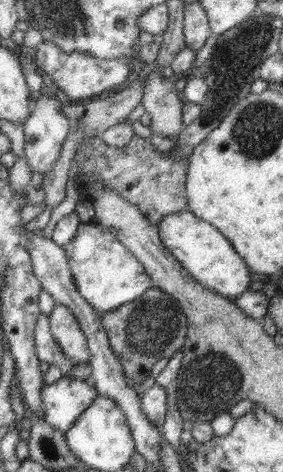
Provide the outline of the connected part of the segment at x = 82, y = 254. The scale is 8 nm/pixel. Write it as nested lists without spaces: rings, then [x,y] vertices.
[[[81,223],[67,250],[77,291],[99,314],[129,303],[143,295],[149,287],[154,287],[143,265],[117,240],[115,234],[101,223]]]

